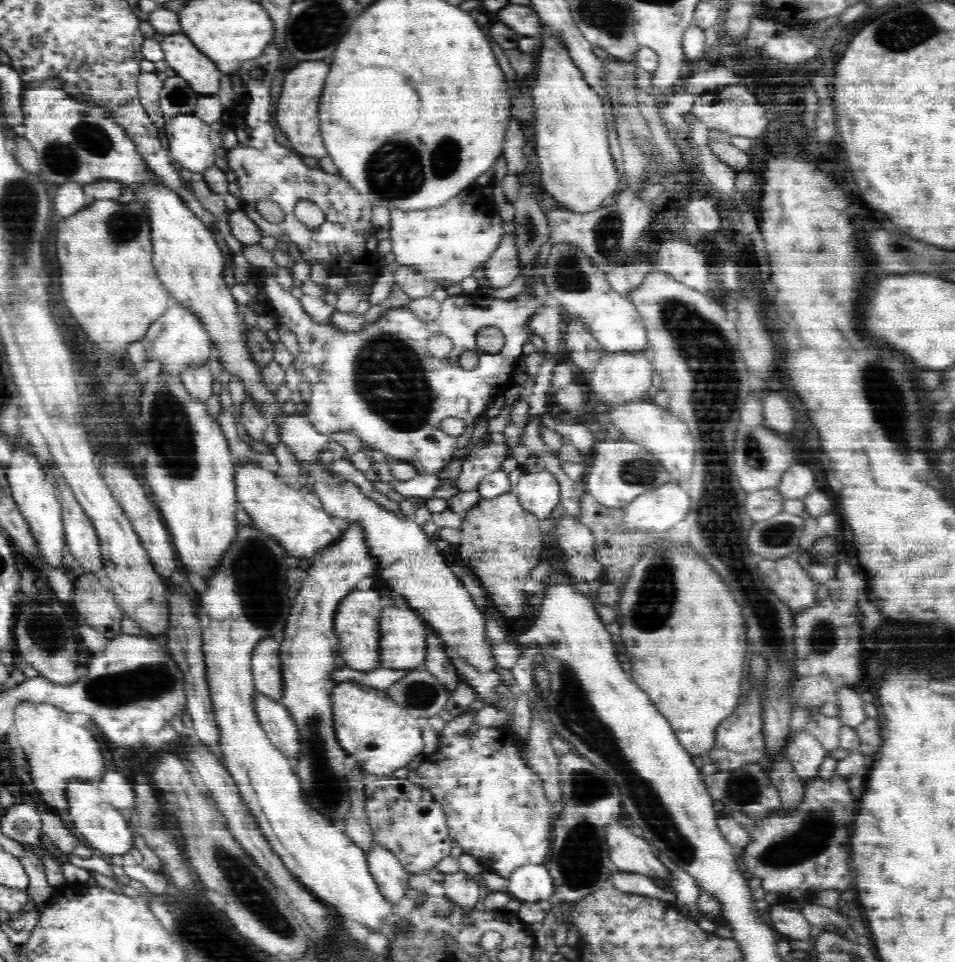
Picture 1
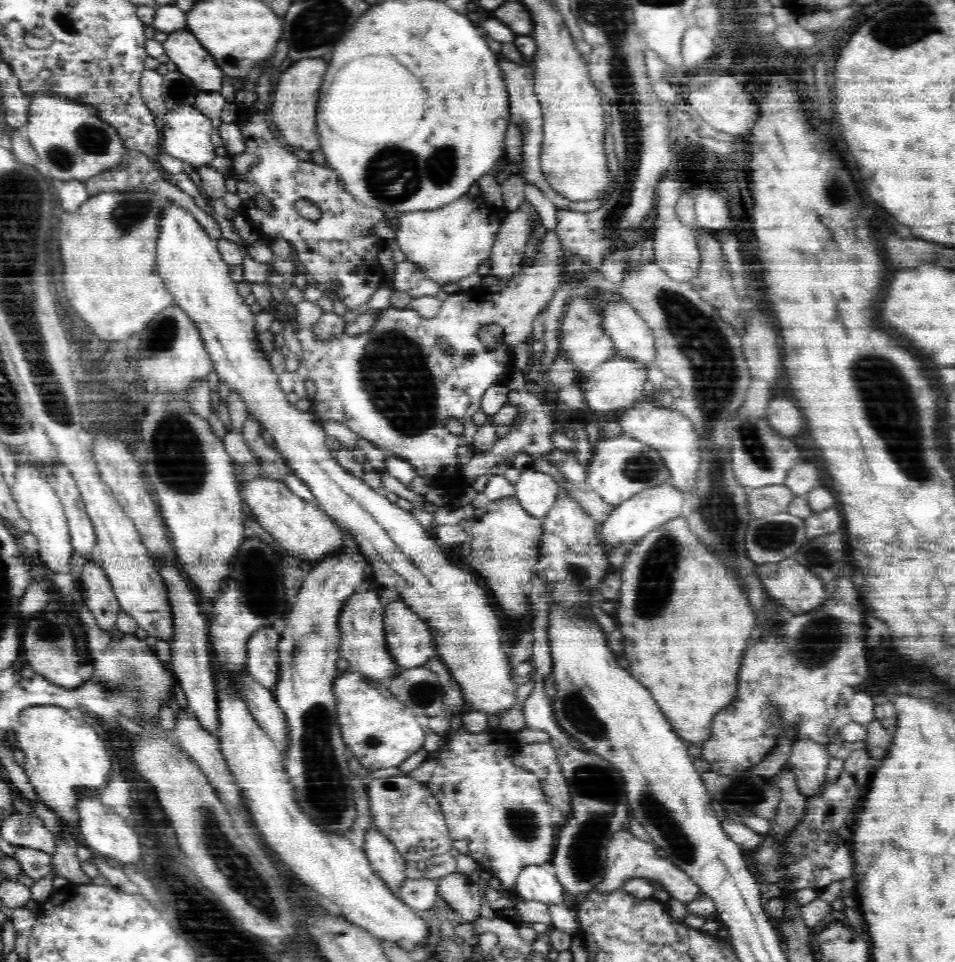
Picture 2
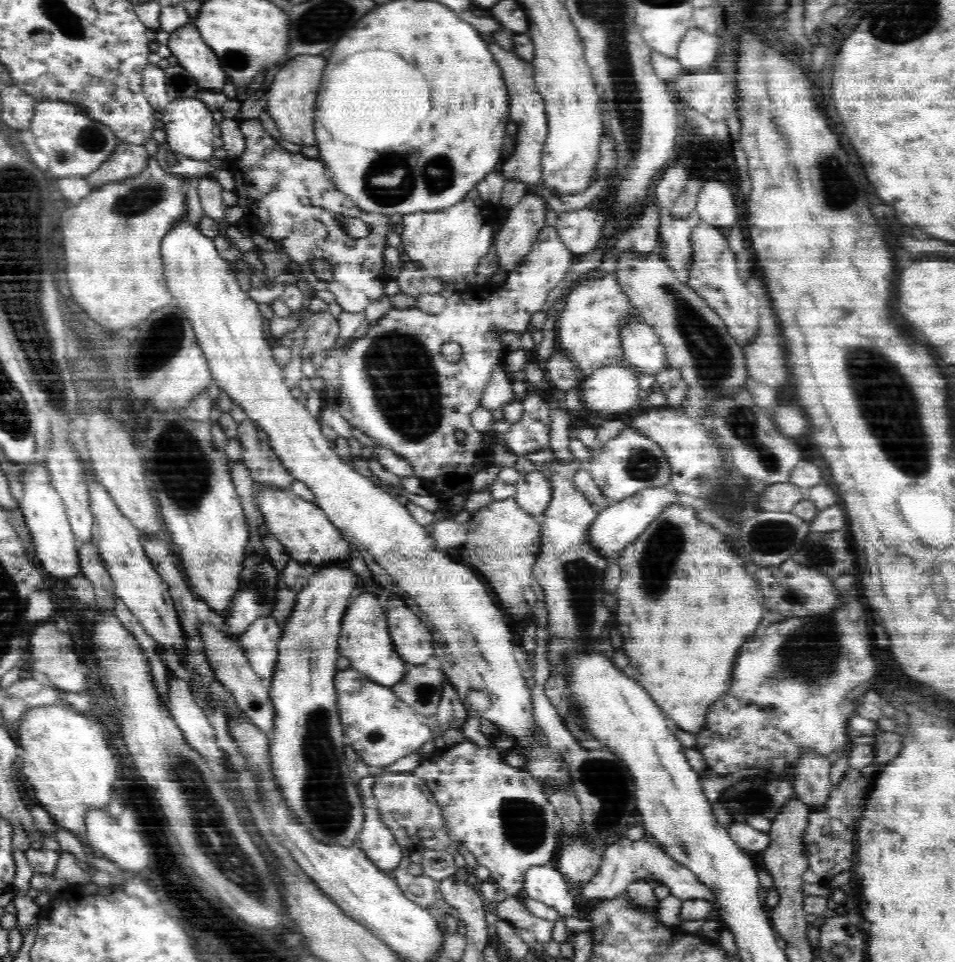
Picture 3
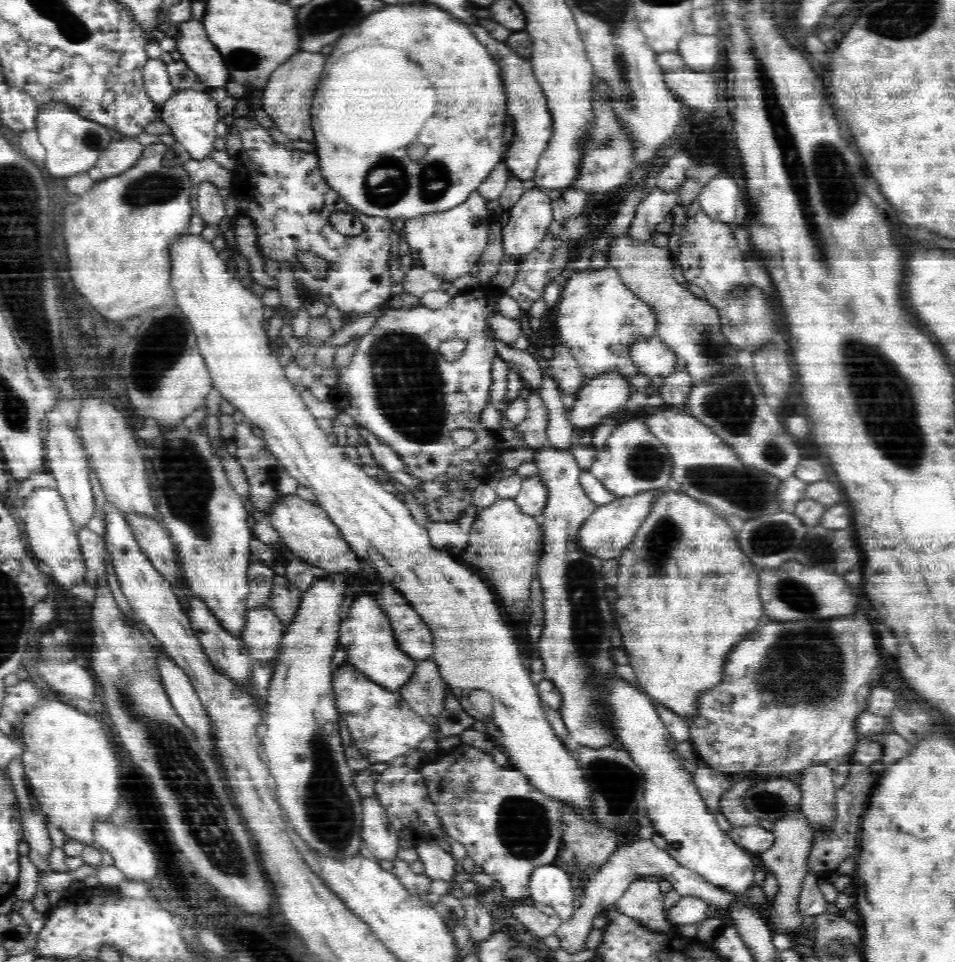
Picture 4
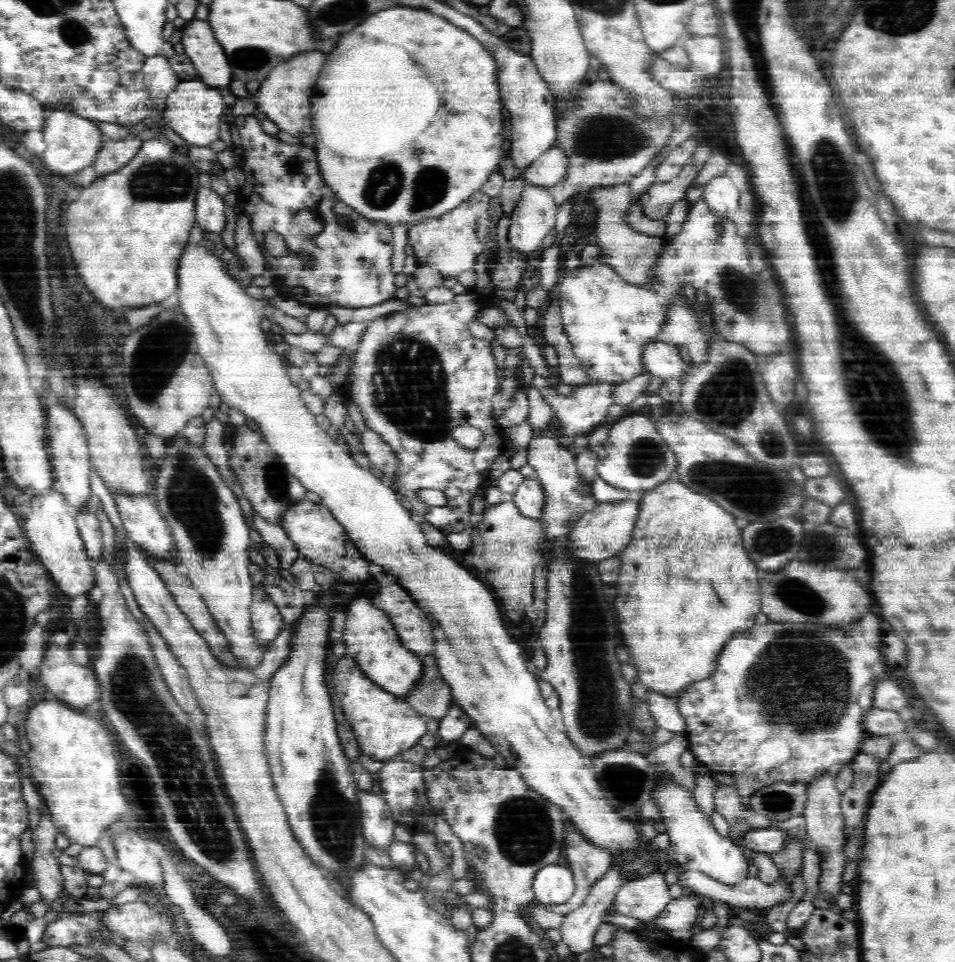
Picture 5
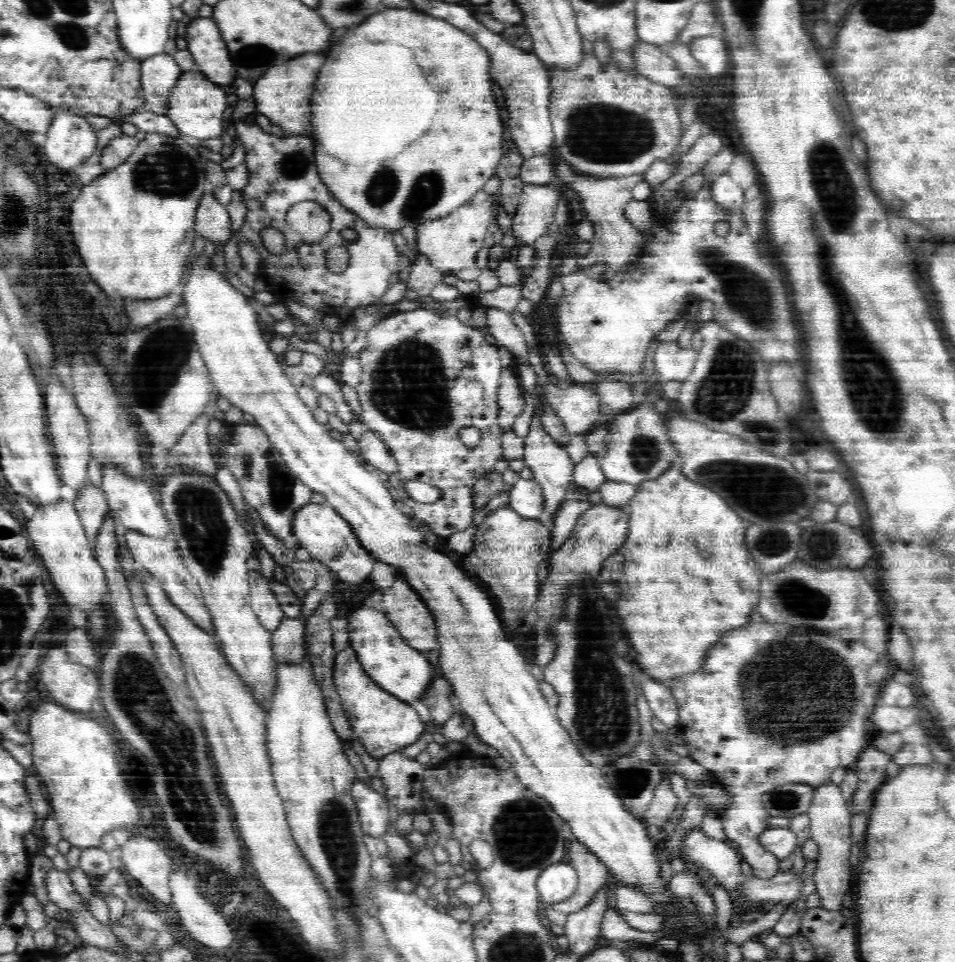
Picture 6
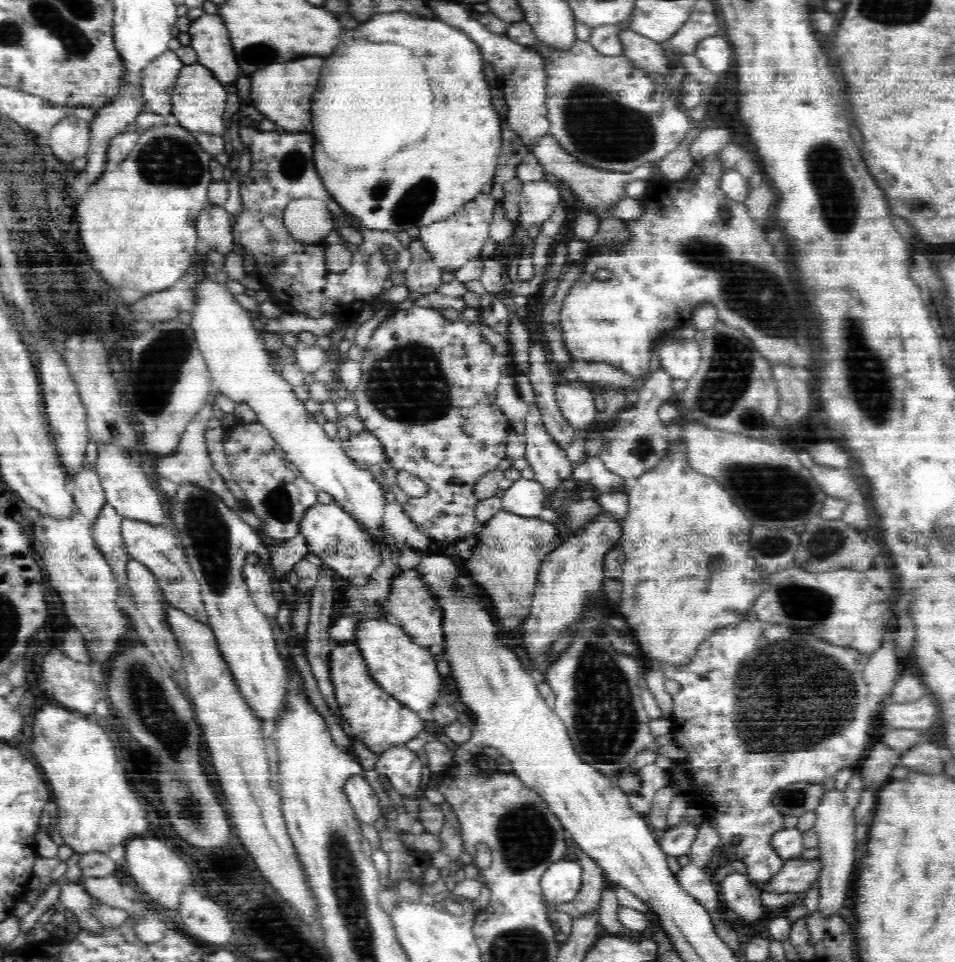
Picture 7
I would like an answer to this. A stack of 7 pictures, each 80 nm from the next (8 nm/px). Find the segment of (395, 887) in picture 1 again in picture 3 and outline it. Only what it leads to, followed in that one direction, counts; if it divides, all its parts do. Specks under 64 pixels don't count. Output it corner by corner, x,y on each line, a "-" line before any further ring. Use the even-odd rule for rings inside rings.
371,805
365,806
365,820
361,830
361,849
382,871
391,875
402,860
402,849
380,817
380,810

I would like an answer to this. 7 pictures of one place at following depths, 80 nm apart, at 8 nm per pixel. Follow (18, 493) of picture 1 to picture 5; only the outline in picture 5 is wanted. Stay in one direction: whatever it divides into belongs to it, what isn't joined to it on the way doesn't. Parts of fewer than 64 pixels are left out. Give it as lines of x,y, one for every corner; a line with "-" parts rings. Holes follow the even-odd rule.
48,491
48,496
34,496
30,518
25,518
24,532
32,552
50,572
50,584
56,584
60,590
66,590
68,596
76,598
84,595
90,600
92,592
98,596
95,588
96,576
88,566
87,548
76,524
77,511
58,492

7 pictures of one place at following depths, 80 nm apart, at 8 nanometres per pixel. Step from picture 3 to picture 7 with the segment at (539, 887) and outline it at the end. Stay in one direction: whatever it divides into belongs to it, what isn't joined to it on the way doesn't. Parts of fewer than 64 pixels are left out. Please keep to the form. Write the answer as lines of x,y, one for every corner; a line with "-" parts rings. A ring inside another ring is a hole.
558,859
541,878
543,897
549,907
572,902
583,887
583,866
579,859

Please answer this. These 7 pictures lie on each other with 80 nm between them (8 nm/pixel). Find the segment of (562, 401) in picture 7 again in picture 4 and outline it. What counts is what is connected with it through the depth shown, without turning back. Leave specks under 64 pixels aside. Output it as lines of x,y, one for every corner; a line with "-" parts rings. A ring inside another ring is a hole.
494,338
496,352
501,359
513,366
521,375
521,382
528,386
528,389
538,390
540,388
540,373
542,367
538,355
530,355
527,351
520,351
515,347
510,347
503,341
-
615,372
586,378
575,394
574,406
569,409
570,420
577,432
591,431
605,421
608,414
622,410
630,400
630,384
628,379

